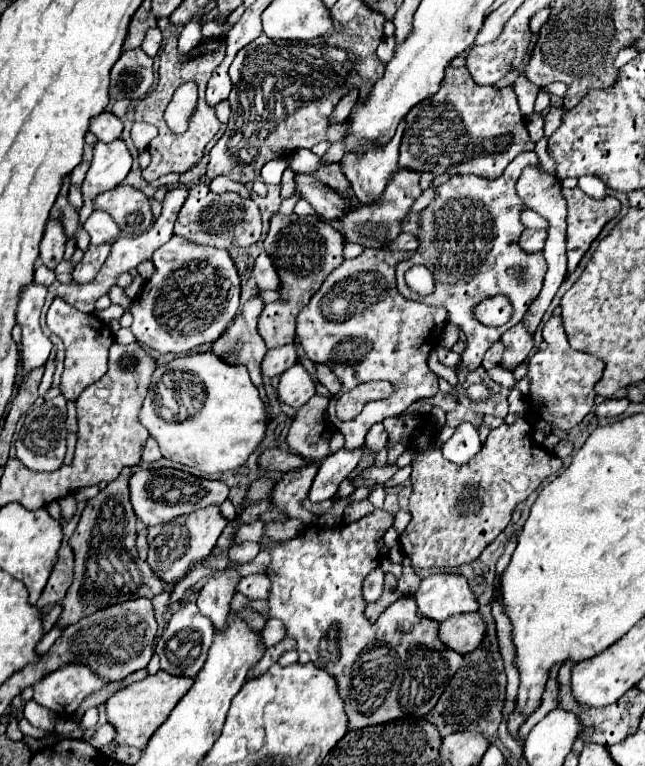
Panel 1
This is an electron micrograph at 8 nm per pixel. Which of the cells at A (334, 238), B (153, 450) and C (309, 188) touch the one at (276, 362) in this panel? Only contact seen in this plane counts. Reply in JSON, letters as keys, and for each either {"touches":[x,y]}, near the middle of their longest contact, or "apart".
{"A":{"touches":[281,346]},"B":"apart","C":"apart"}

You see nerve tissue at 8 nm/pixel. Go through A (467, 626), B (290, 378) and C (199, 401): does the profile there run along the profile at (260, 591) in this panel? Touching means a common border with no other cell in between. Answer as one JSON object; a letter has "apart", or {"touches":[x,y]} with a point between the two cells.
{"A":"apart","B":"apart","C":"apart"}

